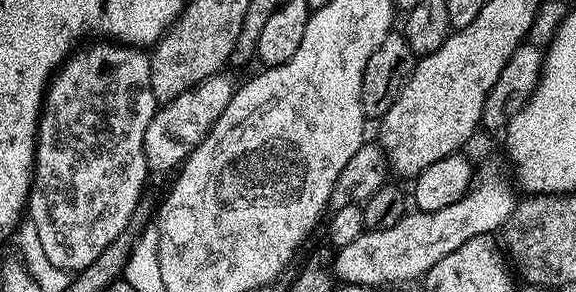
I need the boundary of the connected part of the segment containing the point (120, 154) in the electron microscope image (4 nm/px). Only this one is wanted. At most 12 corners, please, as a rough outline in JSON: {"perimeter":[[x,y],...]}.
{"perimeter":[[142,48],[55,71],[26,212],[53,267],[89,267],[149,178]]}

